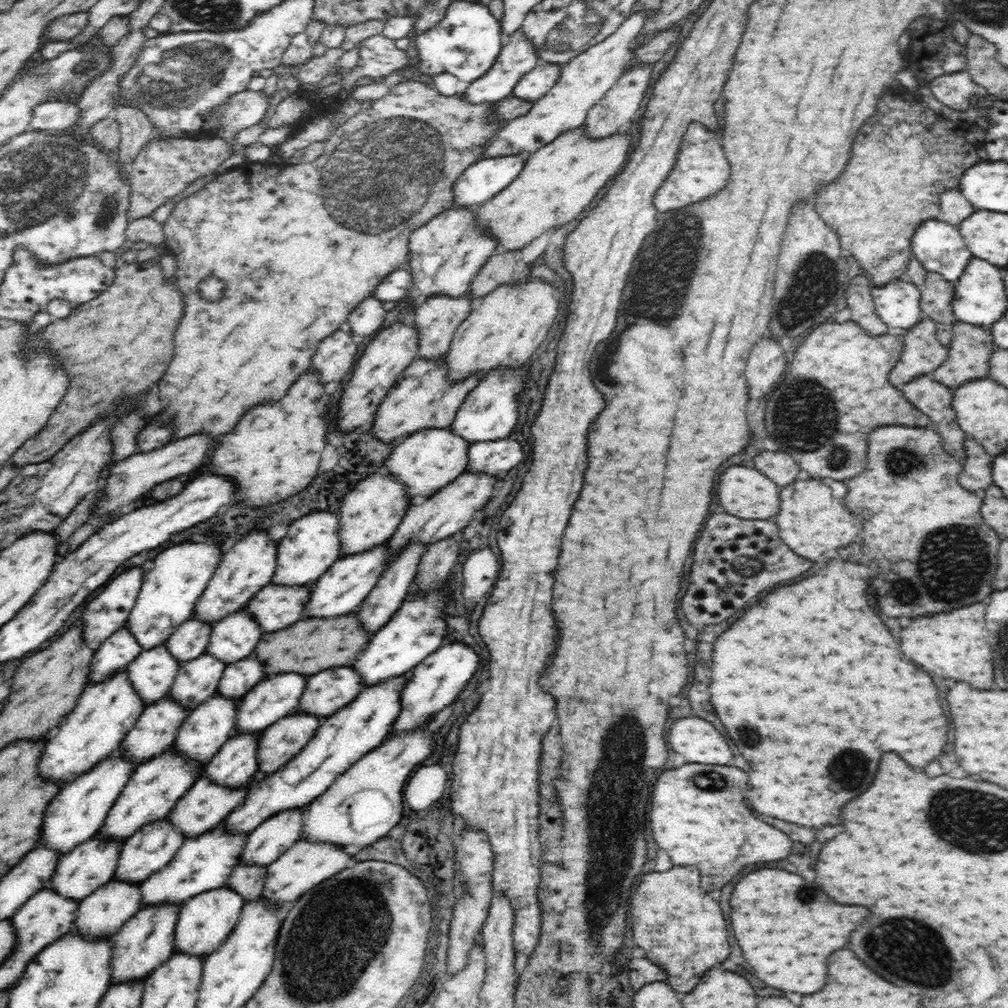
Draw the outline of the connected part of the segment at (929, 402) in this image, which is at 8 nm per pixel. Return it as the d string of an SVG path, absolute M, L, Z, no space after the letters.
M926 376L916 378L902 386L902 394L912 402L920 412L930 417L930 428L934 428L944 440L944 446L958 448L968 436L958 428L957 418L952 408L953 389L934 382Z

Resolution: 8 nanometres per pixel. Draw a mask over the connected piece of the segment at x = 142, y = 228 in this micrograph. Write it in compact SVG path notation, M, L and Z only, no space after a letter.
M142 216L138 220L134 220L126 227L126 240L122 248L116 250L117 265L121 265L122 261L118 258L122 252L131 250L135 242L146 242L149 245L158 245L166 240L163 223L158 223L149 216Z

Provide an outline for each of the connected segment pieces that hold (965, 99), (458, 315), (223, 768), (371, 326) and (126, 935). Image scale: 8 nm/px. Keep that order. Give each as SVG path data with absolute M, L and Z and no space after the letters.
M968 70L933 78L929 89L942 104L958 112L972 108L970 105L972 96L987 96L986 89L973 81Z
M468 294L460 298L428 296L415 308L414 324L419 334L419 358L436 360L447 354L452 337L473 309Z
M232 734L205 766L203 776L224 788L246 786L259 770L259 738L260 734Z
M375 296L365 298L348 316L348 326L353 336L359 340L380 330L385 320L386 311L382 301Z
M160 904L141 907L126 924L110 938L113 941L113 957L110 961L111 984L147 978L174 953L174 935L180 904Z

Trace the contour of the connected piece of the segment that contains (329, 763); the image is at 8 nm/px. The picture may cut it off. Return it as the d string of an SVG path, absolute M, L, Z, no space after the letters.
M409 672L402 676L388 678L380 684L364 687L348 706L344 706L326 718L320 718L320 726L298 754L276 772L254 781L247 790L246 800L222 822L223 828L229 832L245 832L256 830L270 816L307 807L319 798L330 785L344 774L354 762L358 762L364 754L372 752L387 738L389 730L401 711L401 692L408 682Z

